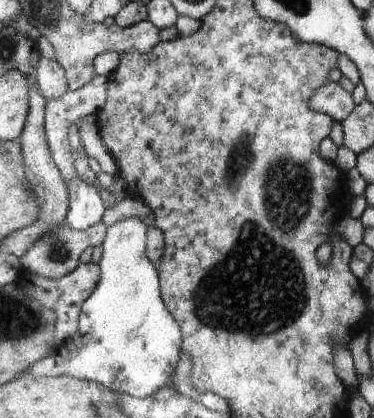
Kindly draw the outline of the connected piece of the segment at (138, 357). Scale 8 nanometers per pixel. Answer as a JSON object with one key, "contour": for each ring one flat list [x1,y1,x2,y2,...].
{"contour":[[137,216,122,219,107,227,102,244,103,254,97,263,100,268,99,282,81,305,77,332,65,344,58,345,53,354,35,363,27,371,29,374,37,377,67,375,142,399,153,397,159,388,170,384,182,356,183,338,179,324,164,305,160,274,146,255,147,228,149,226]]}

